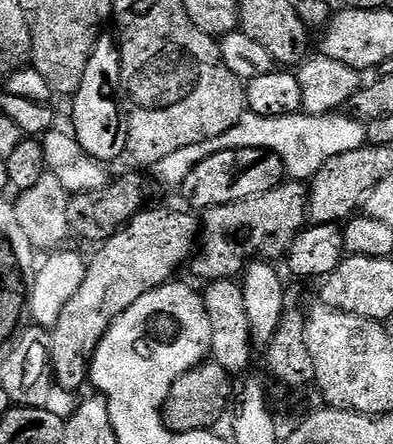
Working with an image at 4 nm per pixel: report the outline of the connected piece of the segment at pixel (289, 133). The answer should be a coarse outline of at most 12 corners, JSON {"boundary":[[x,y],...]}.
{"boundary":[[342,112],[264,117],[180,148],[154,167],[177,189],[216,152],[264,147],[306,182],[333,156],[367,143]]}

